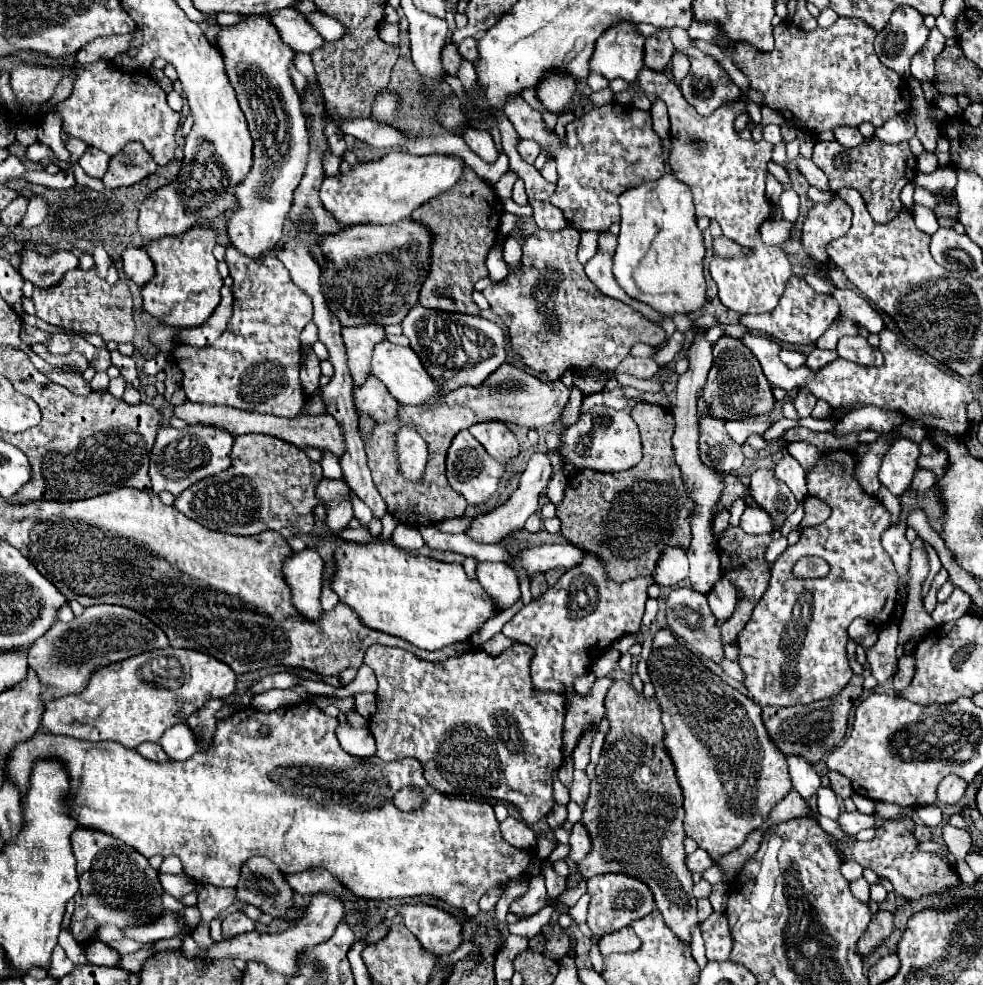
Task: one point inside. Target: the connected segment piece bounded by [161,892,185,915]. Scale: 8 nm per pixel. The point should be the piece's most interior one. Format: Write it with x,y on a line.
169,903

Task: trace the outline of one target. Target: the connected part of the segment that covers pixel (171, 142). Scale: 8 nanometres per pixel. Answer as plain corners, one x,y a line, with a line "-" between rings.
110,60
76,68
72,96
56,106
56,112
62,116
62,128
68,136
80,138
108,156
116,156
126,142
140,140
156,164
164,166
174,158
180,114
166,104
166,92
160,90
146,72
126,74

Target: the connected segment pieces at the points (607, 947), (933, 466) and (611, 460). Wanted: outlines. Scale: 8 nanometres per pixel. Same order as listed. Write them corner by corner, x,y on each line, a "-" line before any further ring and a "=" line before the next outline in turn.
624,926
618,932
606,934
598,946
600,946
602,956
608,956
612,952
634,952
634,948
638,948
638,944
640,944
640,940
636,938
634,930
630,926
=
938,448
934,454
930,454
930,456
922,456
918,466
920,466
920,468
928,468
928,470
932,470
938,478
940,478
940,476
944,476
944,474
946,474
946,466
948,466
946,450
=
594,406
570,426
562,436
562,456
576,464
580,470
590,468
596,472
622,472
630,470
642,460
642,442
636,422
630,412
614,410
608,406

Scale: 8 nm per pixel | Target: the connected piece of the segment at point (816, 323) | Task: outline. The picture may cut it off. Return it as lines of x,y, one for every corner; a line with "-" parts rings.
792,276
790,282
786,284
786,290
782,294
782,300
778,302
778,308
770,314
742,314
738,324
750,328
750,330
760,330
776,340
788,342
788,344
814,344
828,328
830,324
838,318
838,302
830,294
818,294
814,292
802,276

